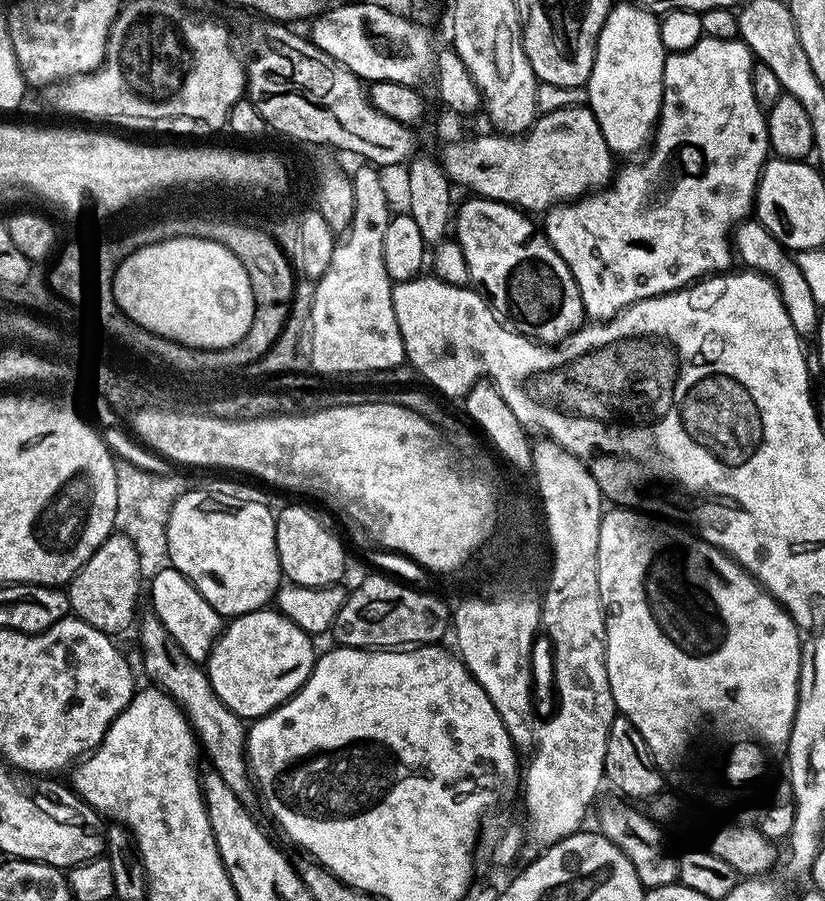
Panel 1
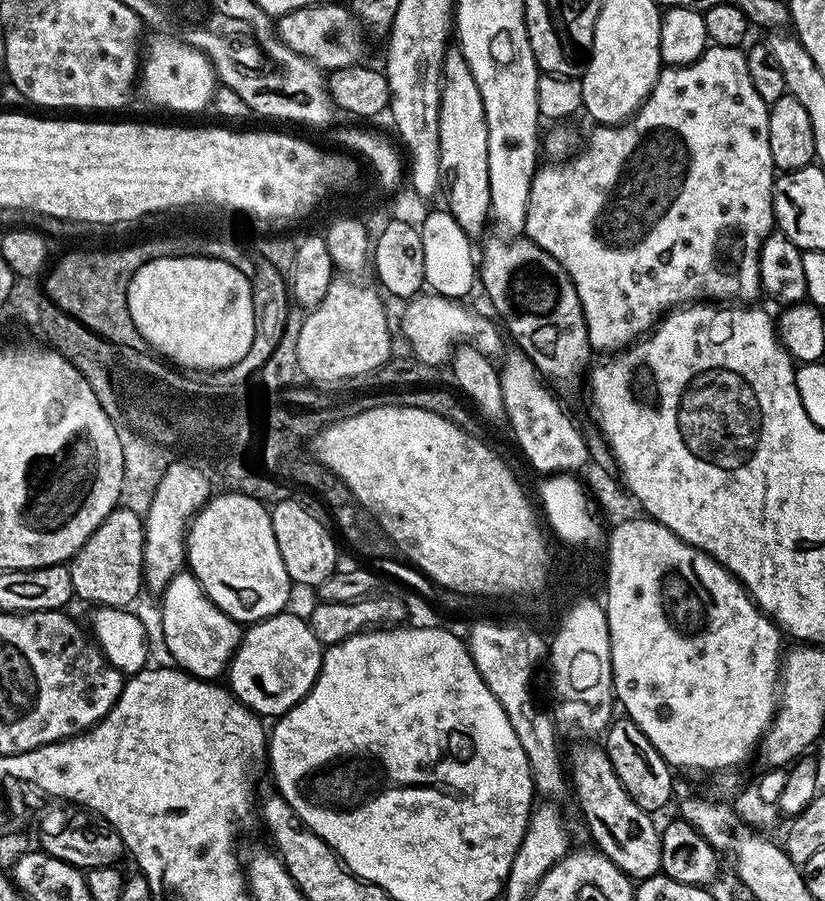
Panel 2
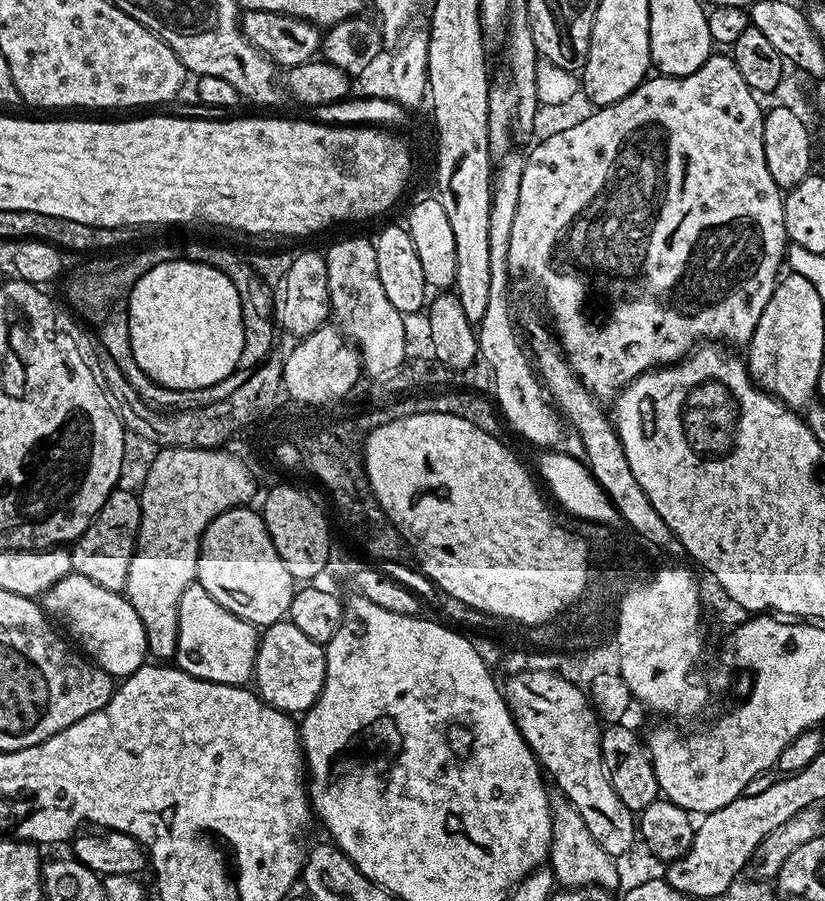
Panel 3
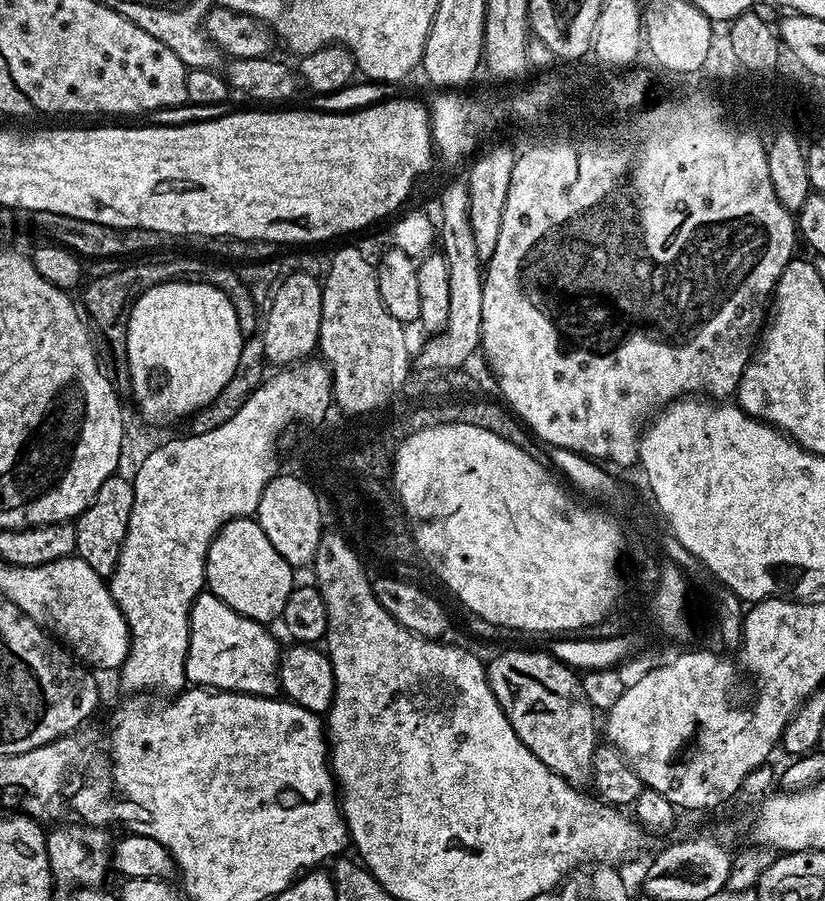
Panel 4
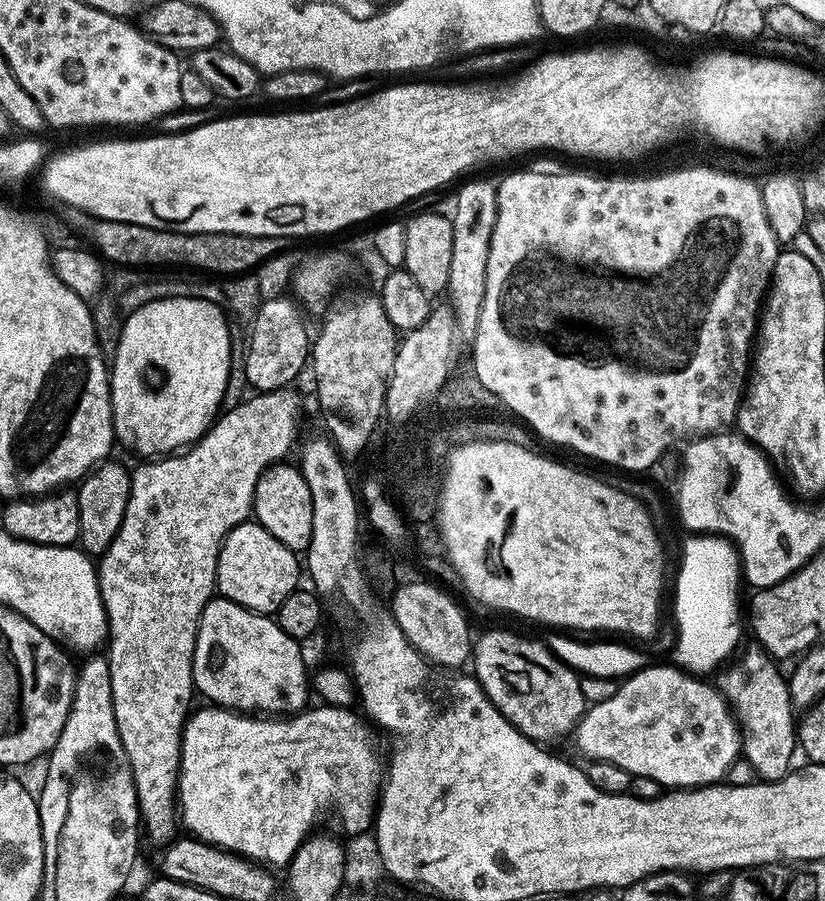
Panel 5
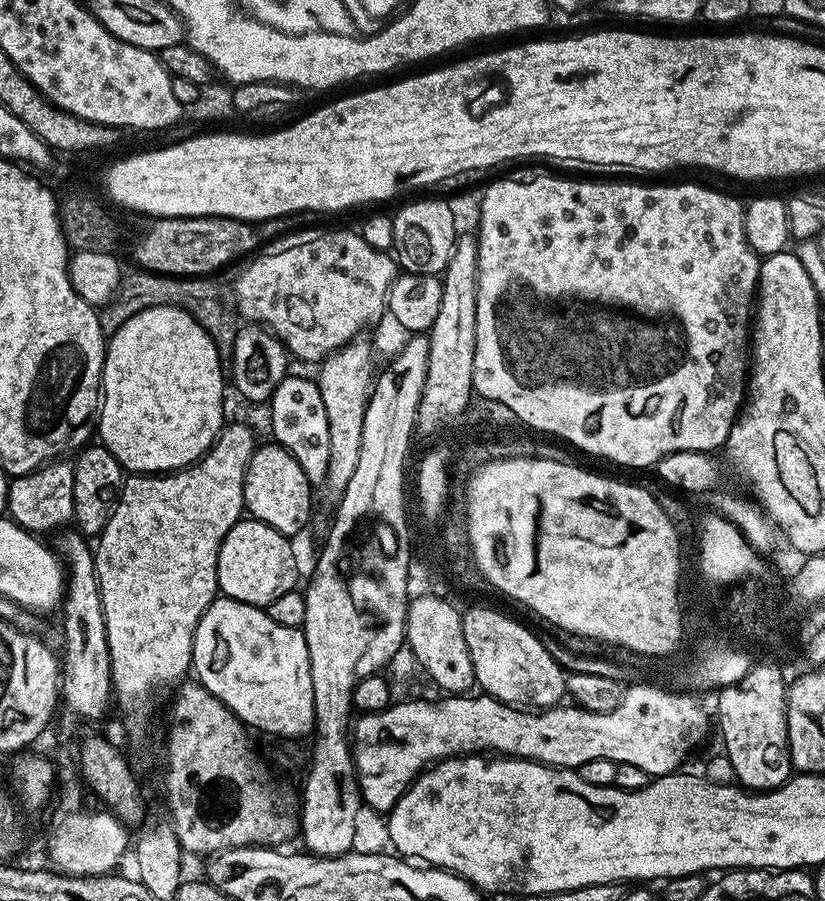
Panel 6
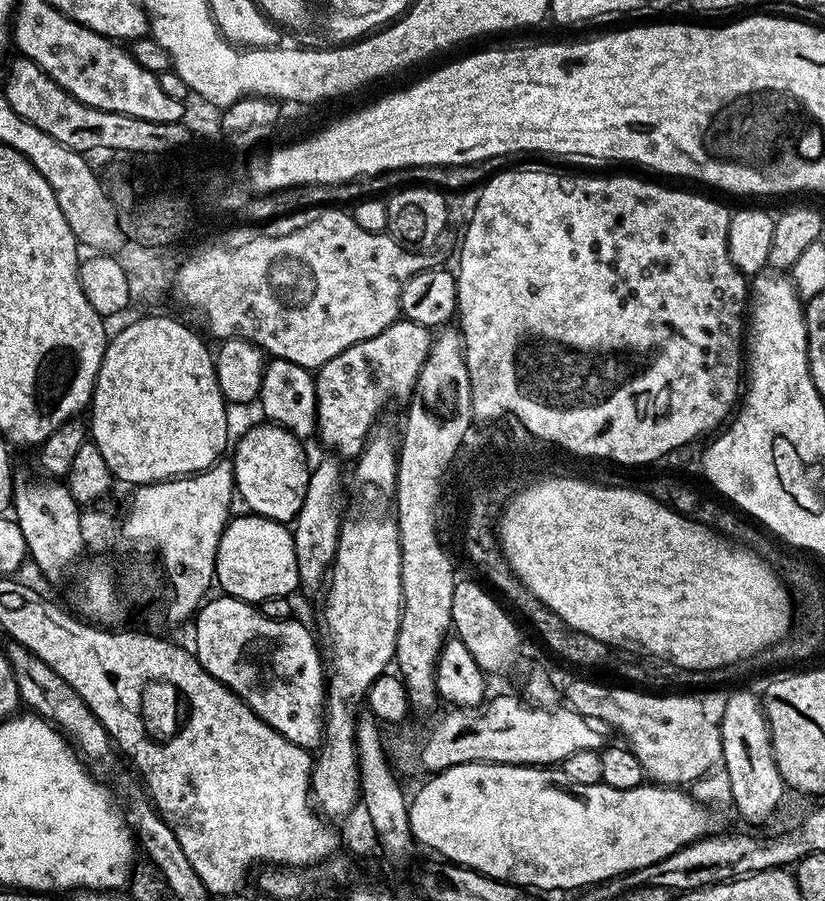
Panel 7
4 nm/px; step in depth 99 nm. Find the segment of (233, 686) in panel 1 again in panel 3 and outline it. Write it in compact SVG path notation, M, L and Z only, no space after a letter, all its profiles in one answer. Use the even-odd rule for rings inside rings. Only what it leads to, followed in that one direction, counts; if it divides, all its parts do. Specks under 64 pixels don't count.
M288 618L263 629L256 645L254 688L261 700L289 714L303 714L316 703L324 688L325 645L314 642ZM297 712L297 713L296 713Z

